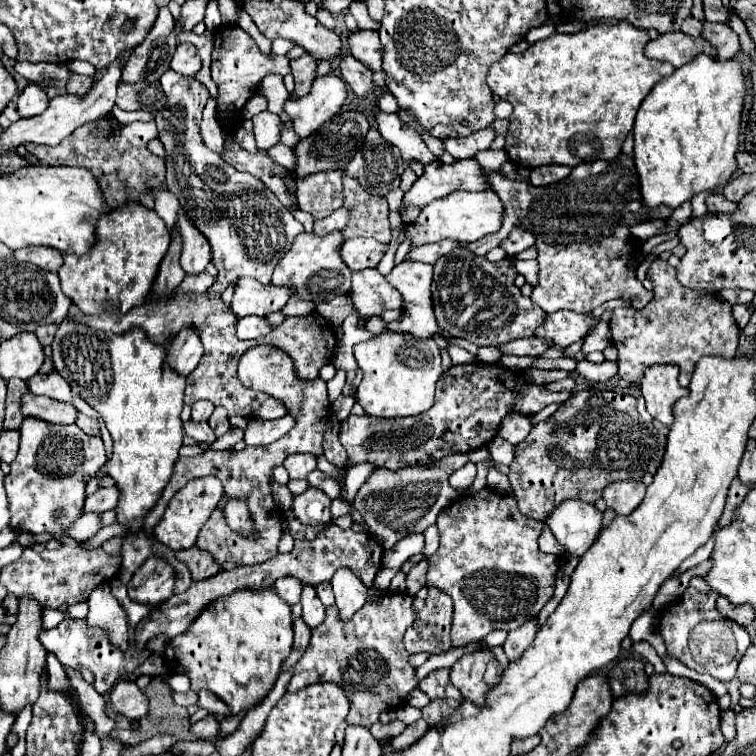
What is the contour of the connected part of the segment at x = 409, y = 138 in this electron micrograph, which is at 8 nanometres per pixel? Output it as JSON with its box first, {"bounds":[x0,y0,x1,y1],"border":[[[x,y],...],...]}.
{"bounds":[371,106,437,164],"border":[[[377,106],[371,108],[371,112],[377,116],[377,122],[379,122],[379,132],[381,136],[397,146],[401,150],[401,156],[403,160],[419,160],[423,164],[427,162],[437,162],[437,156],[433,156],[429,152],[429,148],[425,146],[425,142],[421,140],[421,136],[417,132],[413,132],[411,128],[407,128],[399,118],[397,114],[381,114]]]}

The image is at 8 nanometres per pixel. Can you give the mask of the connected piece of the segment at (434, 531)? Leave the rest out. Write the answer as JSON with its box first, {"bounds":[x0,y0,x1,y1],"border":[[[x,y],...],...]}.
{"bounds":[425,524,439,556],"border":[[[431,524],[425,532],[425,556],[431,556],[437,548],[439,548],[439,528],[437,528],[437,524]]]}

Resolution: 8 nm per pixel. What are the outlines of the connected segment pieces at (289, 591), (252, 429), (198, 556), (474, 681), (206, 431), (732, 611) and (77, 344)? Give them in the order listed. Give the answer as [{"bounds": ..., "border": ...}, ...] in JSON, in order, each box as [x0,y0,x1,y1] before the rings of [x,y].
[{"bounds":[273,576,303,606],"border":[[[283,576],[283,578],[279,578],[273,586],[275,586],[277,594],[279,594],[287,604],[293,606],[293,604],[299,602],[303,584],[301,584],[301,580],[297,580],[295,576]]]},{"bounds":[245,416,295,446],"border":[[[283,416],[277,420],[261,420],[261,418],[251,418],[249,426],[245,430],[245,442],[249,446],[265,446],[281,436],[285,436],[291,428],[295,426],[293,416]]]},{"bounds":[177,546,219,580],"border":[[[193,546],[185,554],[177,554],[177,556],[179,556],[179,560],[183,560],[189,566],[193,580],[203,580],[203,578],[215,576],[219,572],[219,564],[213,558],[213,554],[201,550],[199,546]]]},{"bounds":[451,650,499,706],"border":[[[479,650],[473,654],[465,654],[451,668],[451,682],[455,684],[455,688],[459,688],[463,698],[473,702],[475,706],[485,706],[487,702],[489,688],[485,682],[485,672],[491,664],[499,668],[497,660],[487,650]]]},{"bounds":[185,422,215,444],"border":[[[205,422],[205,424],[185,424],[185,434],[195,438],[197,442],[205,442],[205,444],[213,444],[215,442],[215,432],[211,430],[211,426]]]},{"bounds":[717,596,755,626],"border":[[[719,596],[719,598],[717,598],[717,610],[719,610],[725,618],[737,622],[739,626],[749,626],[749,624],[753,622],[753,618],[755,618],[753,606],[749,606],[749,604],[741,604],[741,606],[729,604],[729,600],[725,600],[725,596]]]},{"bounds":[51,315,187,532],"border":[[[68,315],[59,325],[55,340],[51,344],[53,348],[53,364],[55,370],[69,382],[73,394],[81,396],[89,406],[93,406],[105,420],[107,430],[113,438],[113,456],[107,464],[107,472],[111,478],[115,478],[115,486],[121,490],[121,498],[117,504],[117,522],[125,524],[129,532],[135,532],[143,526],[143,516],[153,508],[157,498],[161,496],[161,490],[171,478],[173,464],[179,458],[179,448],[183,440],[183,426],[179,420],[179,414],[183,410],[183,394],[187,378],[173,370],[173,366],[167,360],[167,348],[161,344],[155,344],[147,338],[143,328],[131,328],[123,334],[113,332],[86,332],[88,327],[77,326],[72,316]]]}]

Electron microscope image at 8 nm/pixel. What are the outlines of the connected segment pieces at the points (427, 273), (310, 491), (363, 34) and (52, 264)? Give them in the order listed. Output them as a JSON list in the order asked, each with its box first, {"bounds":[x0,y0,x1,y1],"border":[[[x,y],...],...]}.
[{"bounds":[387,262,441,338],"border":[[[401,262],[397,264],[389,274],[387,274],[387,282],[397,288],[403,294],[405,300],[405,318],[399,318],[395,322],[389,324],[389,330],[395,332],[409,332],[417,338],[429,338],[433,334],[439,334],[441,328],[437,326],[437,322],[433,322],[433,308],[431,308],[431,286],[433,280],[433,266],[431,264],[423,264],[423,262]]]},{"bounds":[293,486,331,524],"border":[[[309,486],[303,494],[293,496],[293,514],[303,522],[303,524],[317,524],[317,522],[329,522],[329,504],[331,498],[325,496],[319,488]]]},{"bounds":[349,30,383,72],"border":[[[357,30],[349,36],[351,54],[363,62],[369,70],[379,72],[383,64],[383,44],[379,32],[375,30]]]},{"bounds":[15,246,63,272],"border":[[[51,246],[21,248],[21,250],[15,250],[15,258],[19,262],[29,262],[29,264],[35,264],[35,266],[39,266],[43,270],[51,270],[51,272],[57,272],[57,268],[63,264],[61,252]]]}]

